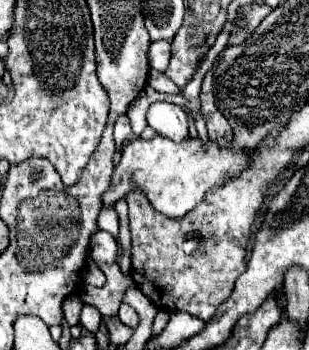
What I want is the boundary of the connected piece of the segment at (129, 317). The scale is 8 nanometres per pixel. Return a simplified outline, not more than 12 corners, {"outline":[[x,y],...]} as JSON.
{"outline":[[121,304],[119,320],[135,328],[139,316],[131,306]]}

